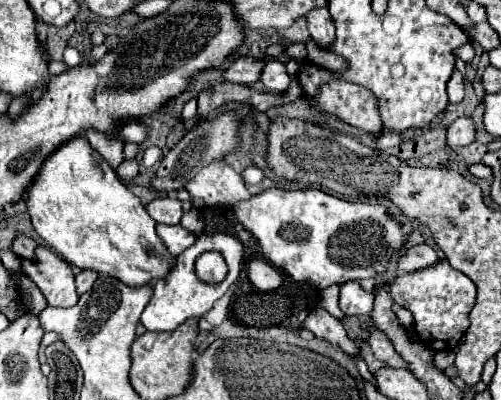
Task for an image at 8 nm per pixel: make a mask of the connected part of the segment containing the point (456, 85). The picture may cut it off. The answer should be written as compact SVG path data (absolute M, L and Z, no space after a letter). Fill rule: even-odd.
M455 71L455 75L451 75L451 81L447 83L447 95L449 95L449 103L463 101L463 75L459 71Z

